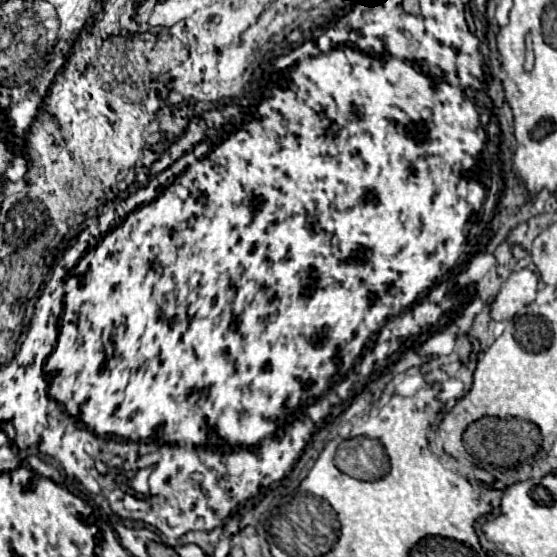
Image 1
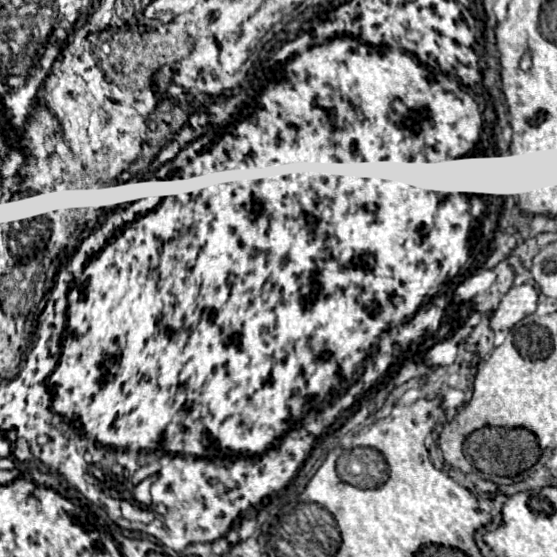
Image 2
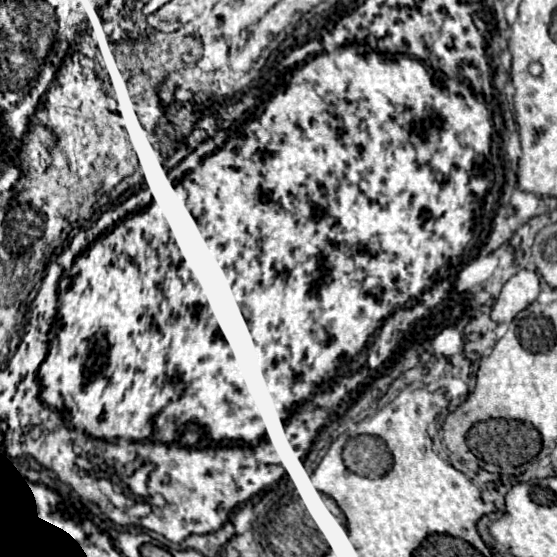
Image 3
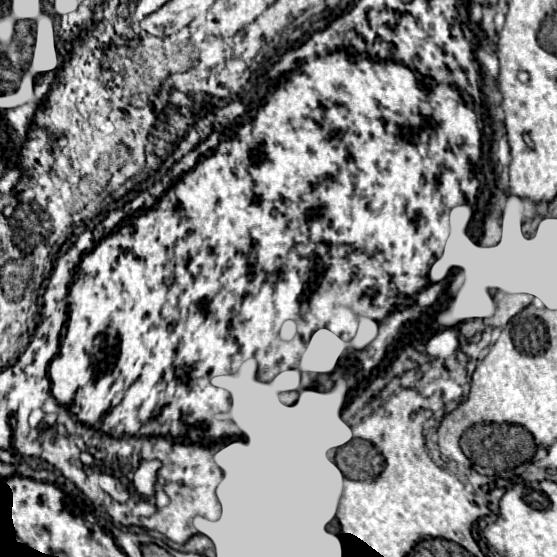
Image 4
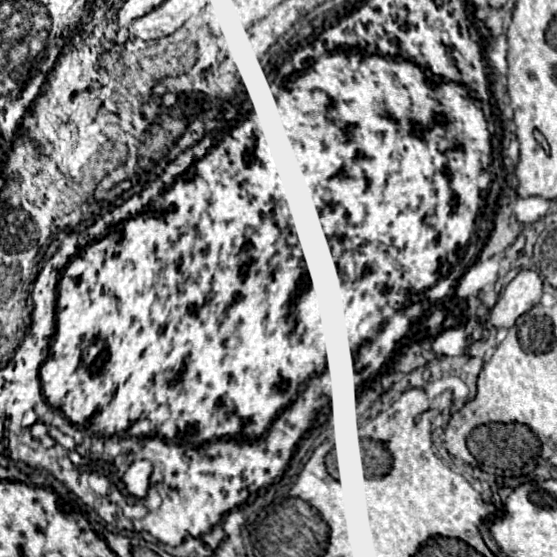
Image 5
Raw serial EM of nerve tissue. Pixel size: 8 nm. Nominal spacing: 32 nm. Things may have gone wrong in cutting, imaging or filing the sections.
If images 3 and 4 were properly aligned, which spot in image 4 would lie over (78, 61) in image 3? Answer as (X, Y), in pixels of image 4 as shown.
(80, 60)

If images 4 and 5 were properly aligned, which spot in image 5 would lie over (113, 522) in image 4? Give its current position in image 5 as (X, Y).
(106, 524)

